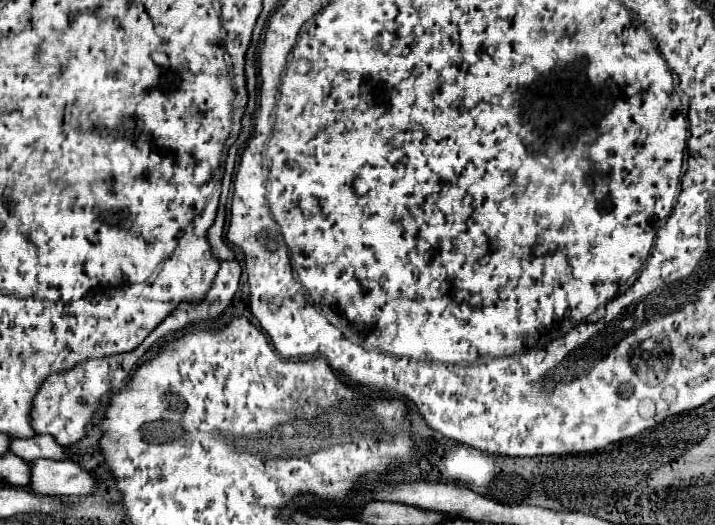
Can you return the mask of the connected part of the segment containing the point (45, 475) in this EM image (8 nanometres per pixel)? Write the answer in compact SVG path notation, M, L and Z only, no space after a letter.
M31 461L31 489L41 495L91 495L97 479L73 461Z

